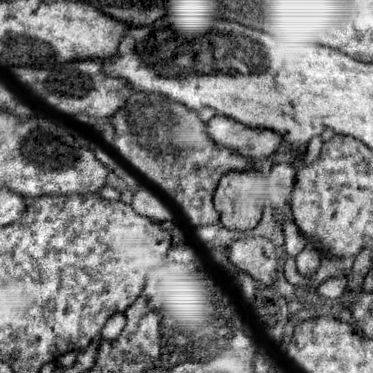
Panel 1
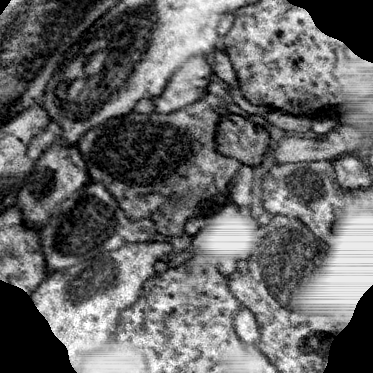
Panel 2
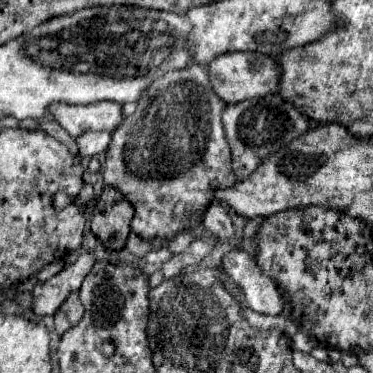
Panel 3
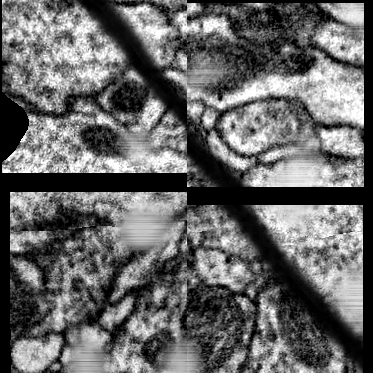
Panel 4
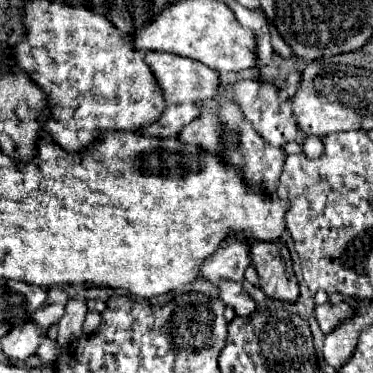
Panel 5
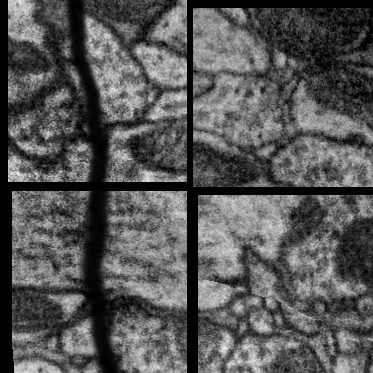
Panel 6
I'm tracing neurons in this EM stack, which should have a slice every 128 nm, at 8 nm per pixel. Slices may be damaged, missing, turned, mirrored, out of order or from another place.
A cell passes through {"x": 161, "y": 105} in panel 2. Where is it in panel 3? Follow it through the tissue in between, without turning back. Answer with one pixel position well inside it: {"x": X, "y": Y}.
{"x": 104, "y": 117}

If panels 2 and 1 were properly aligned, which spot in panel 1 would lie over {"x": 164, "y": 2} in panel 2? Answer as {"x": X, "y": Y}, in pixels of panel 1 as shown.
{"x": 313, "y": 71}

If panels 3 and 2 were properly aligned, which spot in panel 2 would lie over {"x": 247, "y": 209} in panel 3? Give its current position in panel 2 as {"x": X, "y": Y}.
{"x": 169, "y": 250}

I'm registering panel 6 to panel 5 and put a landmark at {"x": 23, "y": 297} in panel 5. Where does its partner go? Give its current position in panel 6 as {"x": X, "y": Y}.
{"x": 72, "y": 305}

